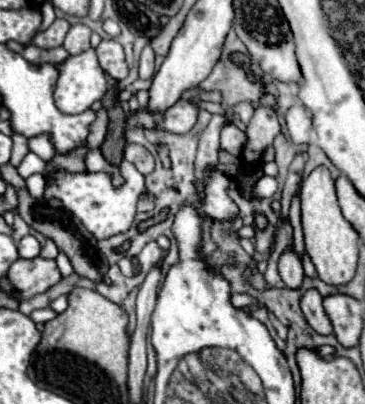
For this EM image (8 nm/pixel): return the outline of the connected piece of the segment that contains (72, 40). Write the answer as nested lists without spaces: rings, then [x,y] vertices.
[[[76,23],[70,27],[68,31],[68,37],[64,41],[64,49],[70,53],[70,55],[78,55],[78,53],[84,53],[86,49],[90,49],[90,27],[82,25],[82,23]]]

